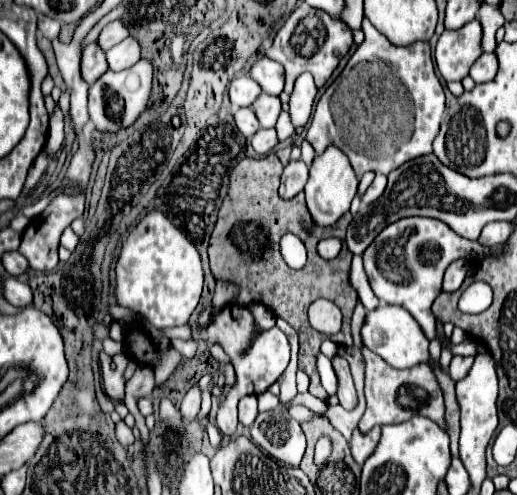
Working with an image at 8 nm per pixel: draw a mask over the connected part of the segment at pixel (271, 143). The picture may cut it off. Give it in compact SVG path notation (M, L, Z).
M260 129L260 131L252 137L252 147L254 147L254 151L260 153L260 155L268 155L276 145L278 145L276 129Z

